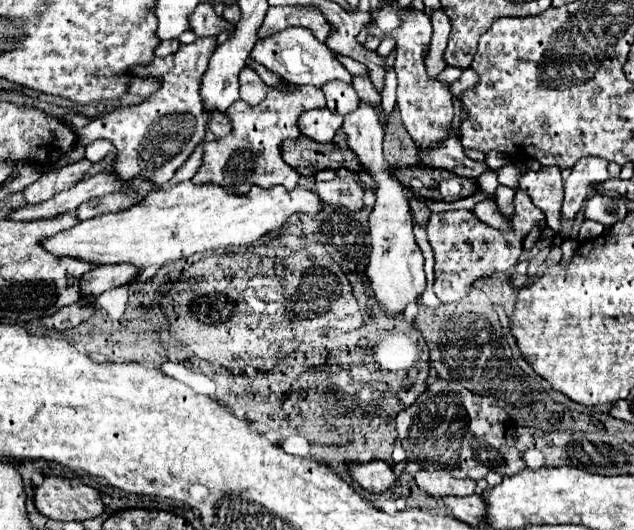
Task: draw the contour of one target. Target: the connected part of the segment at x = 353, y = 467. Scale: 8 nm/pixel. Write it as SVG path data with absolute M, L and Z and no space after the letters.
M371 460L365 464L349 464L349 474L353 476L353 480L375 494L385 492L387 488L397 484L397 476L393 474L393 468L381 460Z

